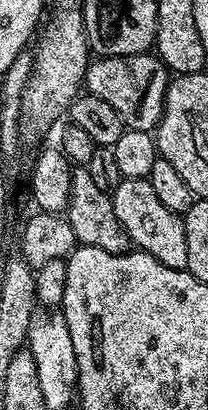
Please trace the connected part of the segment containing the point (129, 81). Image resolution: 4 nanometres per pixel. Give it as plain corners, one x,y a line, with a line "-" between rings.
142,52
132,56
100,56
87,65
85,88
101,102
109,102
121,114
124,129
154,133
165,106
169,70
158,55

